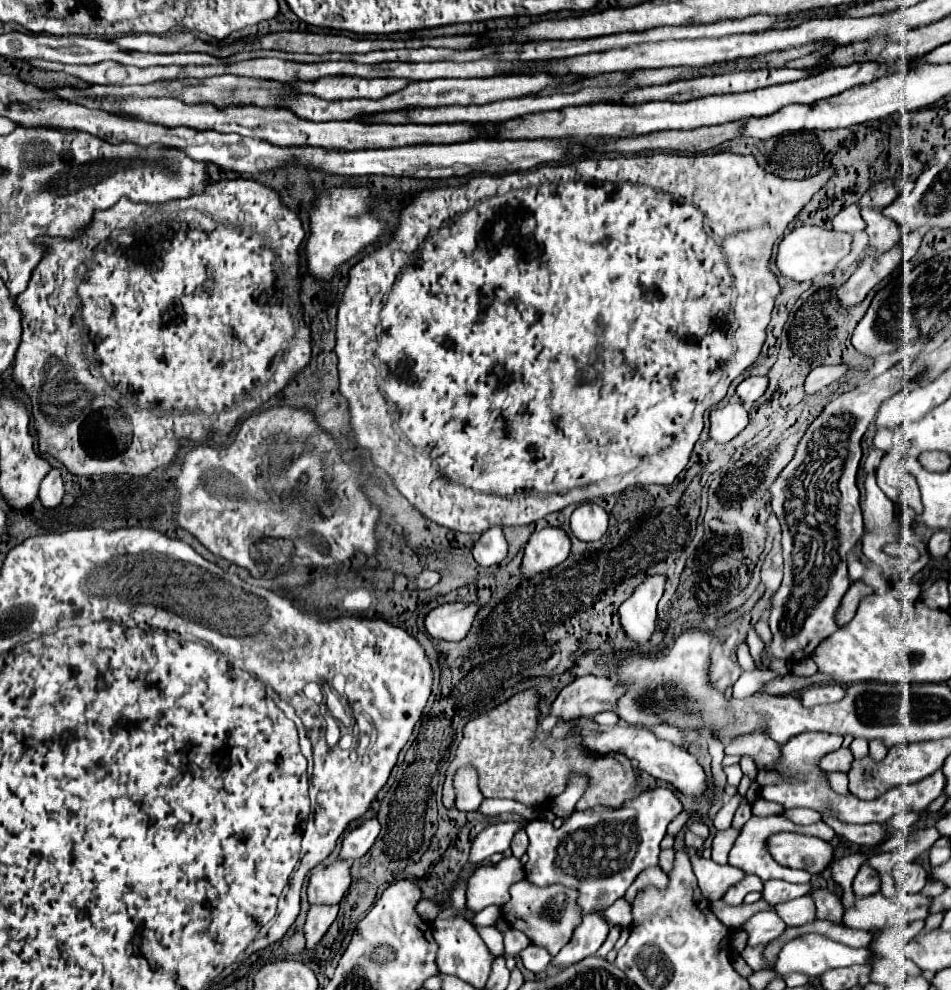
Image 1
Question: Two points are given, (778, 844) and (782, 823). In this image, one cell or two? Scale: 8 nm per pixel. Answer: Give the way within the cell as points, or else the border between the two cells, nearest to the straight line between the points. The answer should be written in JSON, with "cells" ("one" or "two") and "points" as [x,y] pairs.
{"cells":"two","points":[[813,877],[808,871],[792,870],[790,867],[777,863],[770,854],[768,840],[770,836],[777,833],[789,832],[810,835],[829,842]]}

